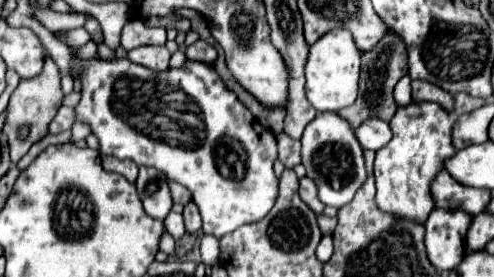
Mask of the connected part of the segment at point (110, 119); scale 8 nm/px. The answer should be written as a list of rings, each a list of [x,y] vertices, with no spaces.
[[[69,46],[69,50],[71,50],[71,72],[69,74],[73,78],[79,78],[79,82],[81,82],[81,100],[75,106],[75,122],[83,122],[91,128],[91,134],[95,134],[97,140],[99,140],[99,152],[101,154],[115,156],[115,158],[121,158],[121,160],[129,158],[137,166],[151,166],[151,168],[163,172],[167,176],[167,180],[175,180],[181,186],[185,186],[191,192],[193,202],[199,206],[199,212],[201,212],[201,218],[203,218],[203,232],[213,234],[215,238],[221,238],[221,236],[237,230],[243,224],[261,220],[273,208],[273,202],[275,202],[275,196],[277,196],[277,178],[273,174],[273,164],[277,160],[277,140],[265,126],[259,124],[259,120],[237,98],[237,94],[231,92],[225,86],[225,82],[221,80],[221,76],[217,74],[217,70],[213,66],[207,66],[205,62],[189,60],[181,68],[169,68],[165,72],[153,72],[153,70],[149,70],[141,64],[135,64],[131,60],[119,60],[119,58],[113,58],[113,60],[107,60],[107,62],[101,60],[101,58],[83,60],[83,58],[75,56],[75,46]]]

